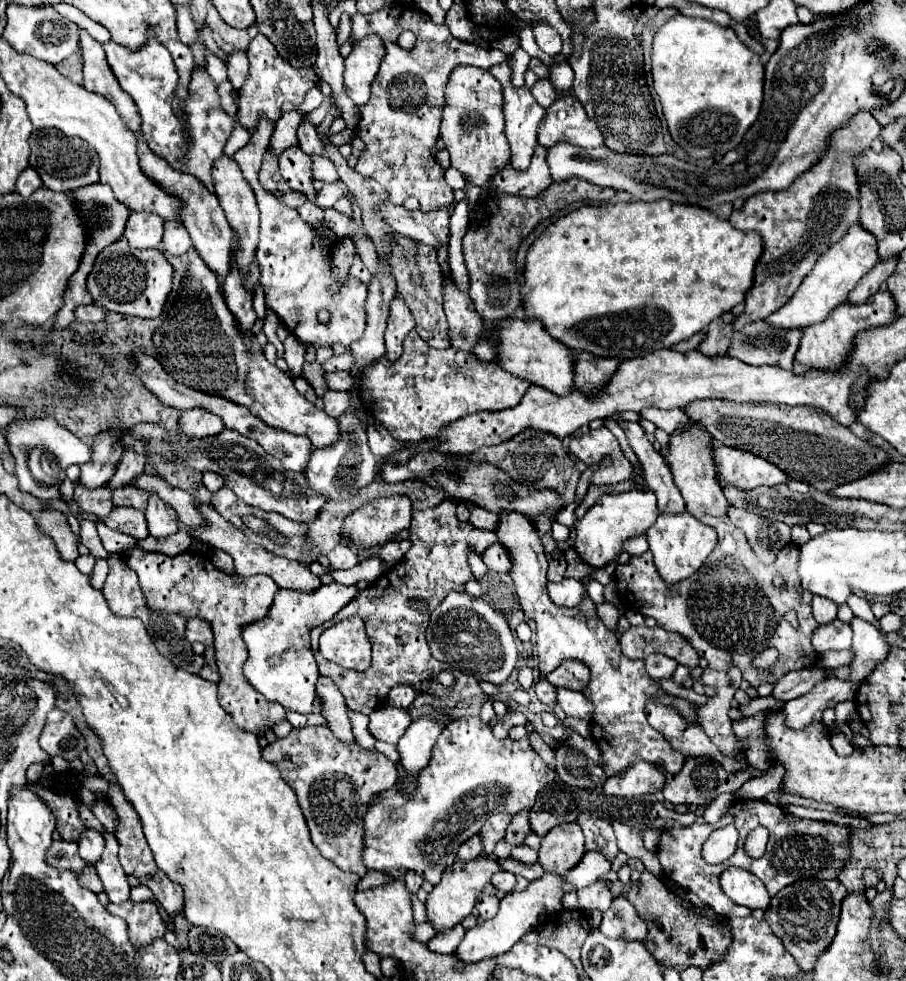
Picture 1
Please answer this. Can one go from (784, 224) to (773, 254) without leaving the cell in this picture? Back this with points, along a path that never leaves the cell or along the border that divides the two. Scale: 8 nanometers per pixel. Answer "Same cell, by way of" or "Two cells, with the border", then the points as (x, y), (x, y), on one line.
Same cell, by way of (793, 243)

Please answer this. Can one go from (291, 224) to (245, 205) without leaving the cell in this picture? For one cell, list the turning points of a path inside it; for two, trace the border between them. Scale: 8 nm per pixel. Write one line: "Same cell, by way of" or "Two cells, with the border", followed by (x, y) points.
Two cells, with the border (233, 157), (237, 164), (239, 164), (243, 178), (247, 180), (251, 190), (253, 190), (258, 211), (260, 212), (260, 234), (256, 254)

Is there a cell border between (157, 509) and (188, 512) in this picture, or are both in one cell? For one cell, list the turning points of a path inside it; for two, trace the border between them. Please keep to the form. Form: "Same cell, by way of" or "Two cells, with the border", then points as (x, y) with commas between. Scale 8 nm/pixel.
Two cells, with the border (149, 495), (151, 495), (152, 493), (157, 493), (161, 497), (161, 500), (164, 500), (167, 504), (170, 504), (177, 511), (180, 526)

